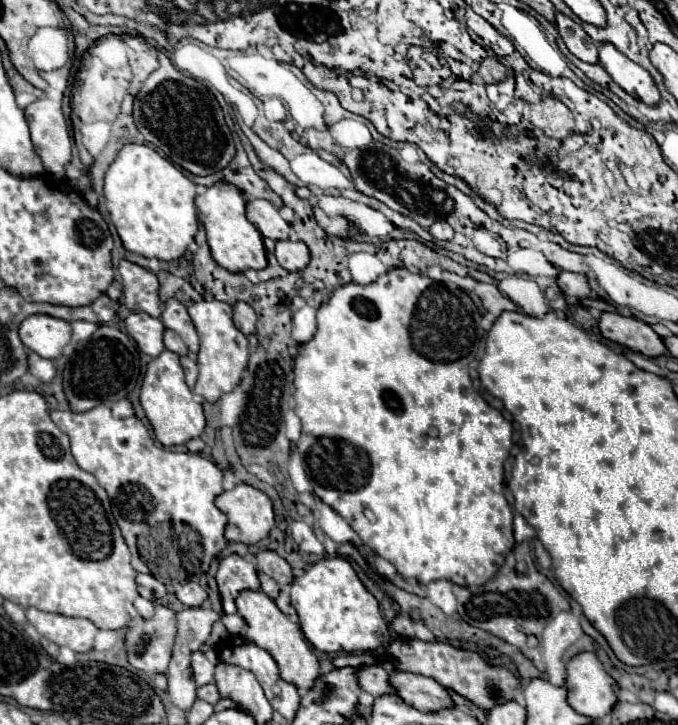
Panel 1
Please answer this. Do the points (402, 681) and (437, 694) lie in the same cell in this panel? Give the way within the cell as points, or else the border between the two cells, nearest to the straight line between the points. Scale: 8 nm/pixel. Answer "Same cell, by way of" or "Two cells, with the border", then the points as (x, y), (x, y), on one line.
Same cell, by way of (435, 692)

